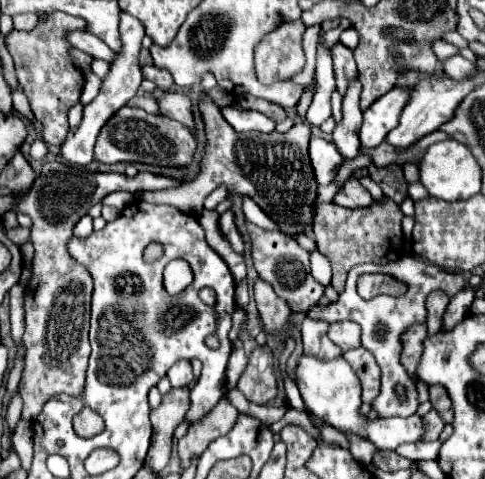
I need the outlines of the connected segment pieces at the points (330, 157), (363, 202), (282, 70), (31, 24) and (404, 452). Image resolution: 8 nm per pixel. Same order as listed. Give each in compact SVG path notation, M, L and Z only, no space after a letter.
M313 136L311 144L309 144L309 154L311 154L311 164L315 170L317 182L319 184L333 182L339 172L339 166L343 164L343 158L341 158L339 150L335 148L335 144Z
M351 178L349 182L345 182L343 190L335 196L333 200L335 204L343 206L343 208L367 208L373 204L371 194L359 184L357 178Z
M285 22L267 34L255 48L255 74L265 86L293 78L303 70L305 54L301 48L303 22Z
M17 14L17 16L13 16L13 24L15 24L15 28L17 30L33 30L35 26L37 26L37 20L39 20L39 16L35 16L35 14Z
M441 440L407 443L399 446L396 453L410 461L435 460L439 456L439 448L441 448Z

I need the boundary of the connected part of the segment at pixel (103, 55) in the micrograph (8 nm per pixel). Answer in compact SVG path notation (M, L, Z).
M75 30L75 32L69 34L69 42L71 42L75 48L87 52L87 54L93 56L93 58L101 58L101 60L113 62L115 56L117 56L117 54L115 54L115 52L101 40L101 38L97 38L97 36L91 34L91 32Z

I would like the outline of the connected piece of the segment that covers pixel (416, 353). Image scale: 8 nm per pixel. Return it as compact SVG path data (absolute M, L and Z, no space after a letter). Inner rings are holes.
M415 324L403 334L401 362L403 362L403 366L407 368L409 374L415 374L415 370L419 366L419 358L423 354L423 338L425 338L425 334L427 334L427 326L423 326L423 324Z

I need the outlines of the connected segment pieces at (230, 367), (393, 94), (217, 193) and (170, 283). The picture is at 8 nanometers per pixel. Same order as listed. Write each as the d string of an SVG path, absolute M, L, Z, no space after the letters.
M237 339L233 343L233 350L226 368L225 385L227 389L231 390L236 387L236 384L247 365L247 362L248 358L245 354L243 343L240 339Z
M395 86L391 92L375 100L369 110L363 112L363 126L359 132L361 144L367 148L377 146L379 142L385 140L389 130L397 126L397 118L403 110L403 106L409 100L409 92Z
M224 185L215 189L204 201L204 209L214 210L216 206L226 199L228 193Z
M173 260L165 266L163 280L165 280L163 288L169 294L179 294L193 282L193 272L185 260Z

